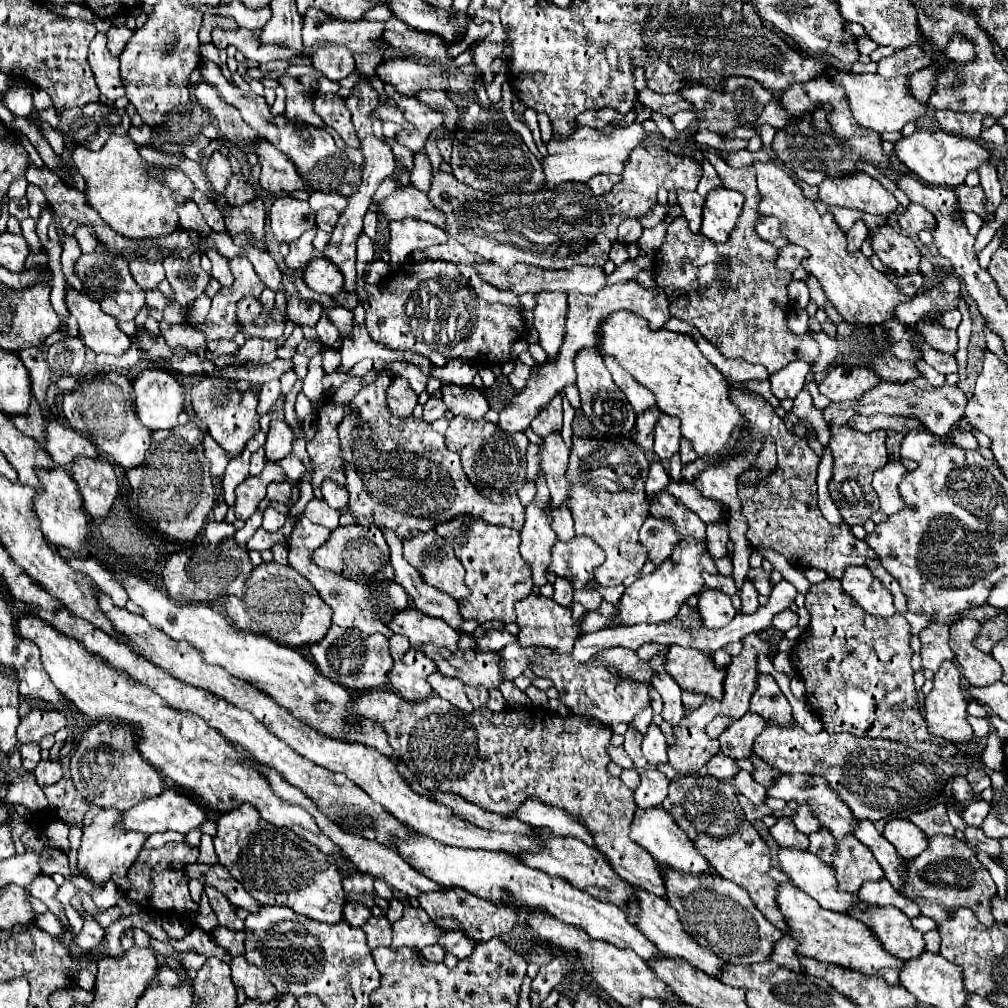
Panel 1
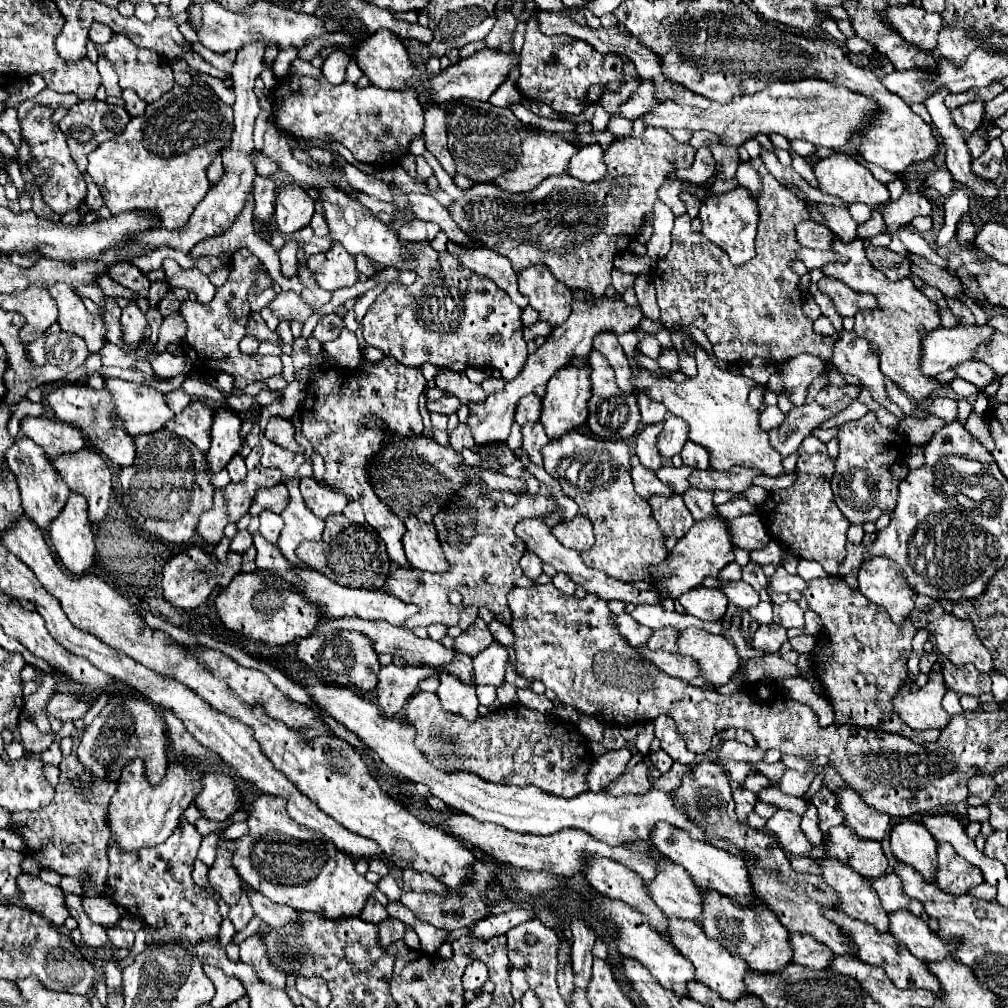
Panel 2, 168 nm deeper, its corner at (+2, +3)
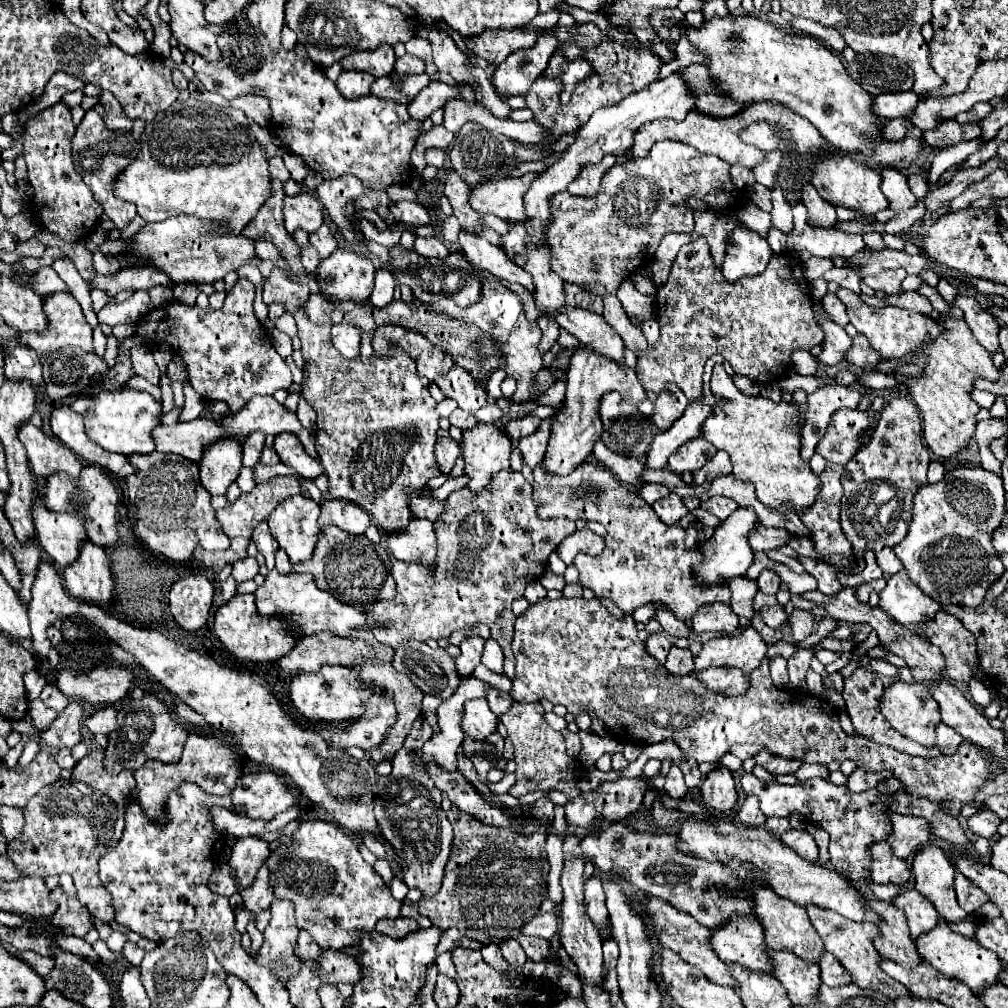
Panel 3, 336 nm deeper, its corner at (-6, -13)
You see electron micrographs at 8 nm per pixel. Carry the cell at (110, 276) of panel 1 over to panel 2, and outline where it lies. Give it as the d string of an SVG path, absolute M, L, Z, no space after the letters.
M130 302L126 308L122 308L122 328L124 328L124 342L136 350L138 344L142 342L142 332L146 328L146 316L140 312L140 308L136 306L136 302Z

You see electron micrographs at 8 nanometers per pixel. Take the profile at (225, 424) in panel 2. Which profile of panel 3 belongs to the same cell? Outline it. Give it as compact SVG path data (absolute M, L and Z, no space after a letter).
M224 438L204 448L204 460L198 462L200 482L216 496L224 494L226 488L238 478L242 468L242 448L236 440Z

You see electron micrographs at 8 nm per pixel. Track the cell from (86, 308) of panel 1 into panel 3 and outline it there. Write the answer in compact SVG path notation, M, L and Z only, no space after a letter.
M56 292L44 298L44 314L48 320L48 328L44 332L18 332L20 344L26 344L28 348L36 350L38 354L52 354L54 350L60 350L64 346L80 346L82 350L92 352L92 328L84 318L84 312L76 298L70 292Z

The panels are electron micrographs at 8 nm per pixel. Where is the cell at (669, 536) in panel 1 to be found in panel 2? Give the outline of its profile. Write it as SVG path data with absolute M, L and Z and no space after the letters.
M652 496L648 502L652 506L652 516L666 538L682 538L692 528L694 518L684 506L682 496Z

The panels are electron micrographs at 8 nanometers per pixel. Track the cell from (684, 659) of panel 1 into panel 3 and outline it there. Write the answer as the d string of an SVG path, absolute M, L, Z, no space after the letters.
M752 628L740 630L734 636L716 636L704 642L702 652L694 658L696 670L704 670L708 666L736 666L750 674L760 666L766 658L768 646L762 636Z

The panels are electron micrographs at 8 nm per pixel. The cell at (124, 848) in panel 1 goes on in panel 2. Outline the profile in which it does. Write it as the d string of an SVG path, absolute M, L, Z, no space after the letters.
M128 762L118 780L116 796L112 796L112 804L108 806L108 828L112 832L108 846L116 844L118 848L122 848L122 852L132 852L136 848L152 848L164 842L174 832L180 814L192 804L194 796L200 790L202 786L198 772L186 770L182 766L170 766L164 780L156 788L152 788L144 776L144 762Z

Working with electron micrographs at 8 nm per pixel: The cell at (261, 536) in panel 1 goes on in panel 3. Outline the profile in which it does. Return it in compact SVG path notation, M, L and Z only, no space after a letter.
M276 568L268 572L266 582L254 592L256 608L260 616L284 616L298 636L310 636L316 632L332 632L336 636L348 636L354 628L368 628L364 612L354 606L338 602L330 592L316 588L310 574L278 574Z

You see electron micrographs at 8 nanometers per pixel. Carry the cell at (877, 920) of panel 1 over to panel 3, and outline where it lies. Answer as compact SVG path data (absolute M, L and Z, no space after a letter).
M938 922L934 930L918 936L916 944L918 944L920 956L926 962L930 962L942 974L946 974L946 976L950 976L954 980L964 982L972 992L980 992L982 988L988 988L988 986L996 984L1000 972L1004 972L1004 964L1000 962L1000 958L994 952L990 952L986 948L980 948L980 944L976 944L968 936L956 934L950 928L948 922Z

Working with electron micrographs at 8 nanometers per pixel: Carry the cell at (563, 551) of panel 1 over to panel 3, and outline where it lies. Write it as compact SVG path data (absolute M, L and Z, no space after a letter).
M582 528L562 540L562 544L558 546L558 556L570 566L578 552L598 556L602 550L604 550L604 540L598 534L594 534L592 530Z

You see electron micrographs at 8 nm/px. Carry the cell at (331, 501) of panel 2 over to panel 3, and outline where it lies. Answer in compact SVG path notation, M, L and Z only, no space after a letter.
M324 500L318 524L334 524L348 534L358 536L364 534L370 526L370 516L362 508L356 508L356 504L348 504L346 500Z

